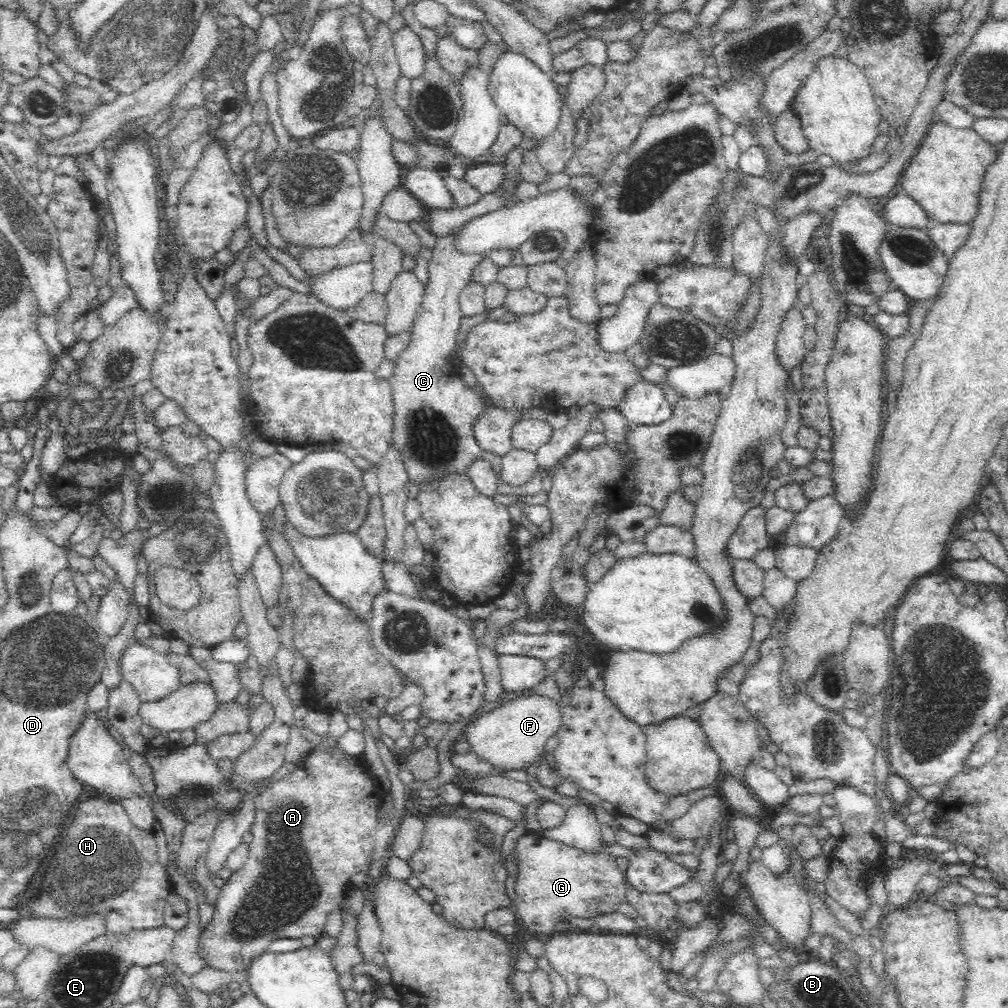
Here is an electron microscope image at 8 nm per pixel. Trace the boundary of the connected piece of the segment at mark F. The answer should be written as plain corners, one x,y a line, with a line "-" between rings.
532,695
520,697
499,706
489,706
473,720
466,722
465,741
469,750
478,758
486,760
498,772
524,770
537,760
544,752
547,739
558,730
561,721
561,707
548,696

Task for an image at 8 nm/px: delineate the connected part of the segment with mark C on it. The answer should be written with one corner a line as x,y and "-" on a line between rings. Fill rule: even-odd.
462,227
451,230
437,238
432,249
432,258
428,262
429,281
426,286
422,304
420,304
417,318
412,326
412,342
406,346
402,354
395,359
393,376
388,378
392,387
394,402
393,413
393,440
405,455
406,469
409,481
416,484
426,482
428,479
442,478
442,475
451,472
467,471
472,463
482,458
483,449
480,447
474,433
477,419
485,412
484,401
462,381
460,370
448,359
452,347
456,345
456,336
463,317
459,305
459,298
463,288
472,281
474,268
487,257
487,252
466,252
457,246
458,236

